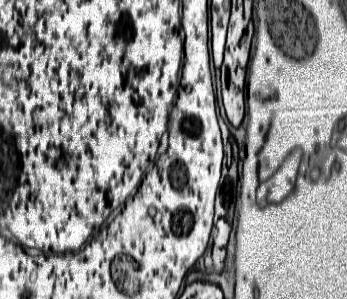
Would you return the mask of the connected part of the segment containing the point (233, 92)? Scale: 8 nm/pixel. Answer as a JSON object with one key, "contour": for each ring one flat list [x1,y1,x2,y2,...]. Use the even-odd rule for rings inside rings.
{"contour":[[225,88,223,90,223,106,231,126,239,128,245,116,245,88]]}

